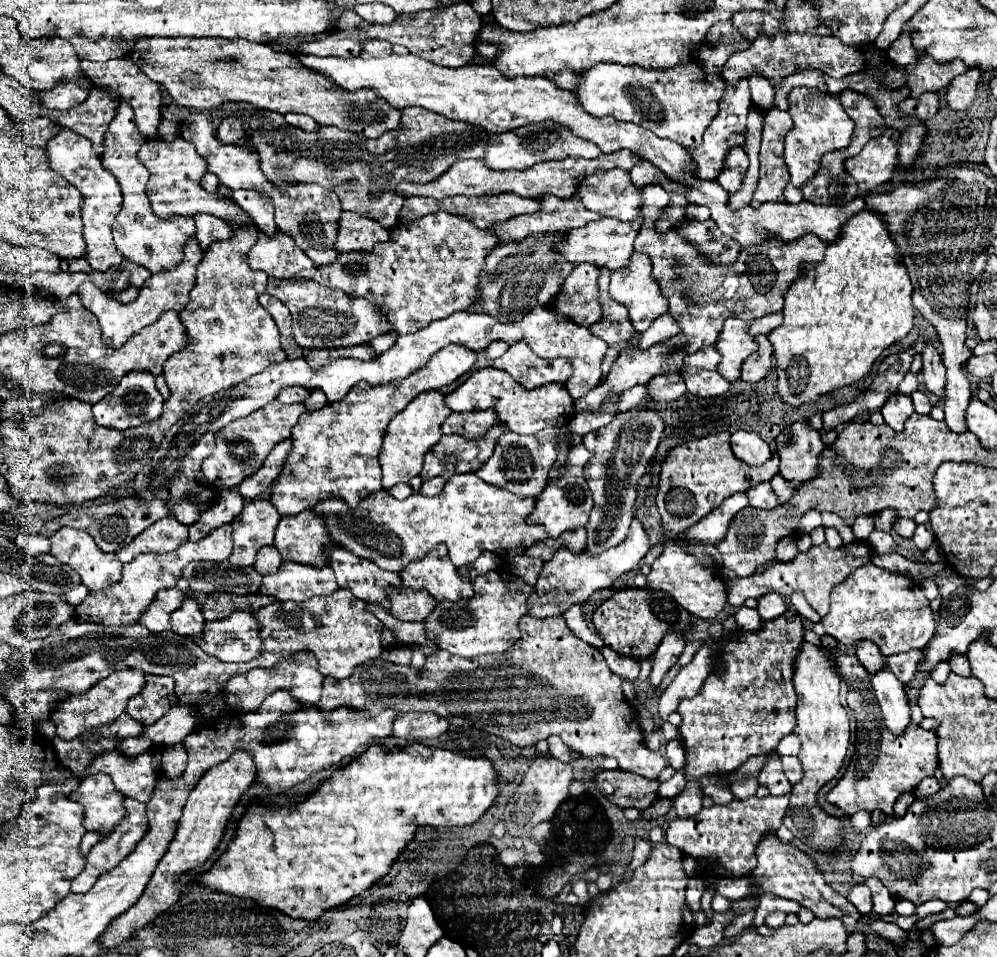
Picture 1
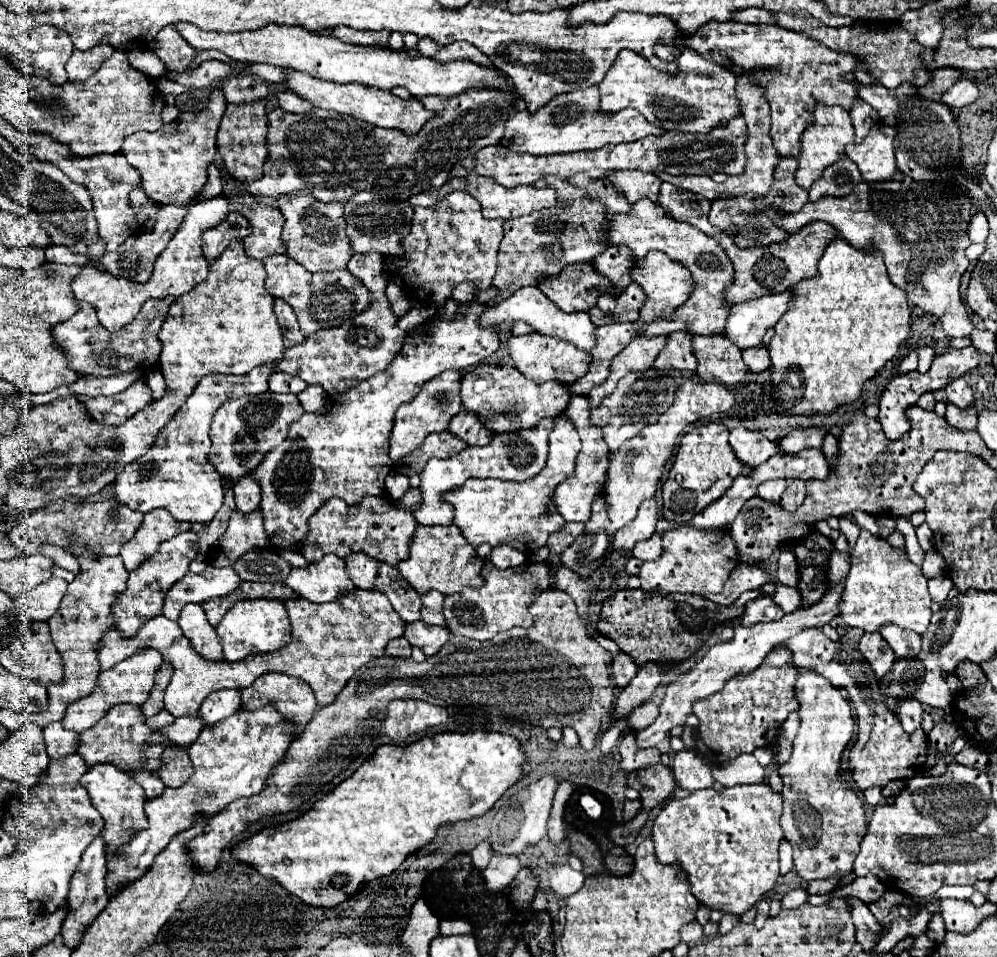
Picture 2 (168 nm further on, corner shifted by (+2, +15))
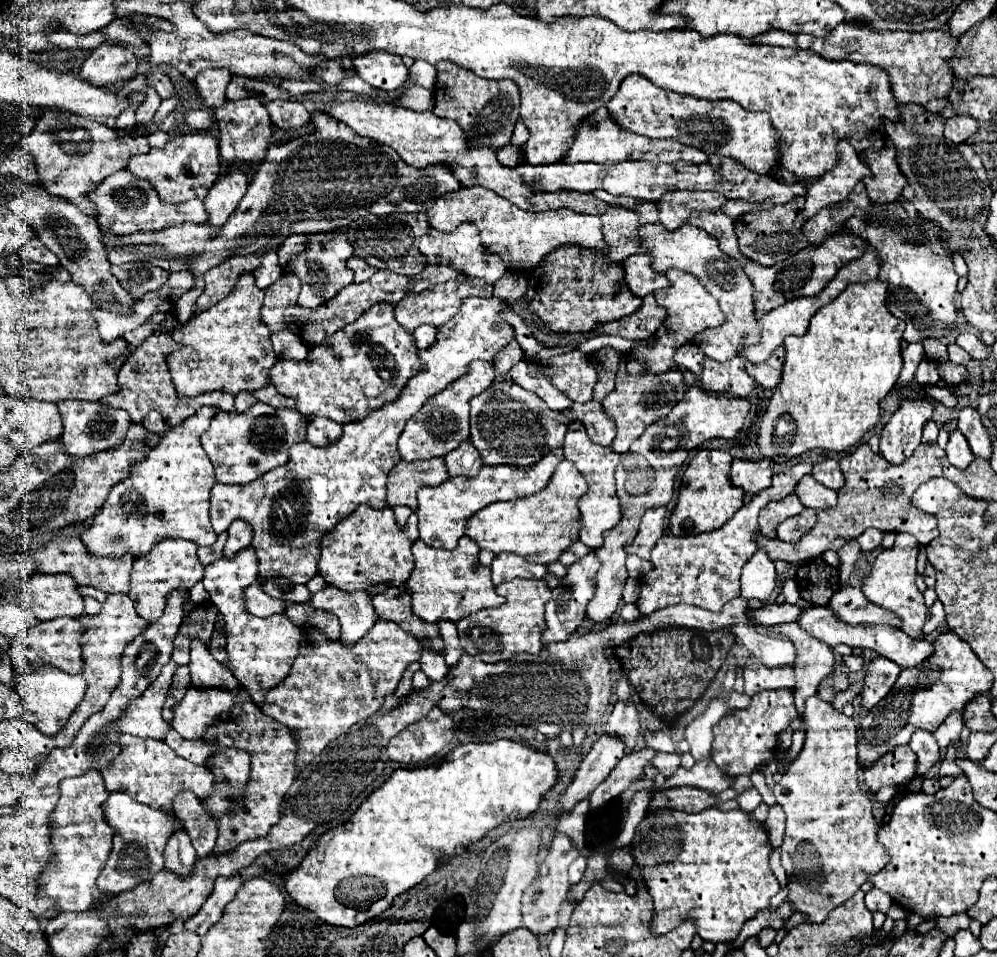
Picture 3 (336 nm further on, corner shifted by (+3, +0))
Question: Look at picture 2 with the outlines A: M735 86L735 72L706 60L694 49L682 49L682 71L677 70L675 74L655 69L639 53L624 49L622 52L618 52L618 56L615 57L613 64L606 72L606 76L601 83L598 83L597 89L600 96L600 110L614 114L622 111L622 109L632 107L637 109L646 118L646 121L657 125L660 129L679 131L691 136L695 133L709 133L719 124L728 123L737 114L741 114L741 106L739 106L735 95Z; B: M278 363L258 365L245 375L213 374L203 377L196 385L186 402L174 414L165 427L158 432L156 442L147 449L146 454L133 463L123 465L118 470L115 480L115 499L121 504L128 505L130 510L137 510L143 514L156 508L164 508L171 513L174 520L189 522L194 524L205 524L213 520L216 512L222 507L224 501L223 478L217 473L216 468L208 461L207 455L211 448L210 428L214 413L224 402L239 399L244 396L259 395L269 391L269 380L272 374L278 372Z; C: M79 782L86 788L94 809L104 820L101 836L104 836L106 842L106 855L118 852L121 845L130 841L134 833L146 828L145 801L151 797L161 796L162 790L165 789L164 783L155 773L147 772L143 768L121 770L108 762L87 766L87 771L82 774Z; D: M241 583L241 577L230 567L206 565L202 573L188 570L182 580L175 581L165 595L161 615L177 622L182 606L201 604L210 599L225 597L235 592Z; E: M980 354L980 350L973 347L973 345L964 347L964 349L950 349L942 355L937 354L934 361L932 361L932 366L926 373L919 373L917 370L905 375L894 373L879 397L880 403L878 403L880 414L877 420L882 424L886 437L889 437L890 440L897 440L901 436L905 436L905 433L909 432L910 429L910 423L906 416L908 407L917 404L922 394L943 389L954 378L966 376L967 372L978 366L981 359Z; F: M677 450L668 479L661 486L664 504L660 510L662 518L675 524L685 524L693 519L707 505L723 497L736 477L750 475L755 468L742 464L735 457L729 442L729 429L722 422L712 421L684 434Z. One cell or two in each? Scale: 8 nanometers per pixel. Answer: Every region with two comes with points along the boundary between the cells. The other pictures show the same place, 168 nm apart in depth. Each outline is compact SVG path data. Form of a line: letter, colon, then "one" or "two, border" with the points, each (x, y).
A: one
B: one
C: two, border (124, 771), (143, 790), (147, 798)
D: one
E: one
F: one

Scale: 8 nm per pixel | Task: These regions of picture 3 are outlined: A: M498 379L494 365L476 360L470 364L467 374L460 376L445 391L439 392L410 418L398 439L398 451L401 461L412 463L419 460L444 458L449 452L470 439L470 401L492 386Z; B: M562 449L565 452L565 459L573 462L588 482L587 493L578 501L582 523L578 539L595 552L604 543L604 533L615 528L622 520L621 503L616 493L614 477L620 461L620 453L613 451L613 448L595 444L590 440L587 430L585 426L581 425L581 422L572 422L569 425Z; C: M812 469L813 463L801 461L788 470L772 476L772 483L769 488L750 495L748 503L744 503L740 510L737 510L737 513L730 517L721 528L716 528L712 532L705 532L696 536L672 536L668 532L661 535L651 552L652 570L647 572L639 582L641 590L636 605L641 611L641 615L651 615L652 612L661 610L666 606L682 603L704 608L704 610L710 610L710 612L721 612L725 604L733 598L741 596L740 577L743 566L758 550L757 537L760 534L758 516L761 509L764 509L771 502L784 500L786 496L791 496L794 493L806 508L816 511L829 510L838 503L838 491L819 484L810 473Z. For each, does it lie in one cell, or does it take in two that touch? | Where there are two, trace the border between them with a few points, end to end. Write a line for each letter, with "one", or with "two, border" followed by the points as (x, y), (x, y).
A: one
B: one
C: two, border (809, 473), (806, 473), (801, 478), (793, 490), (794, 492)

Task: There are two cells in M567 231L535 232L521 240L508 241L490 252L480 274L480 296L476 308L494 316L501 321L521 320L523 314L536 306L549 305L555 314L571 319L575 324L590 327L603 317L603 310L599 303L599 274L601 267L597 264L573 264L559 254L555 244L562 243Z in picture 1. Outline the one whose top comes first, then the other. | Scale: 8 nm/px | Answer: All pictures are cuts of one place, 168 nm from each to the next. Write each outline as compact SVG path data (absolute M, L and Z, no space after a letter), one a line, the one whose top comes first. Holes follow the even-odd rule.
M567 231L535 232L521 240L508 241L499 245L490 252L485 261L484 269L480 274L480 296L476 308L484 313L494 316L501 321L521 320L523 314L536 306L549 305L555 296L561 292L567 276L574 271L576 264L570 262L559 254L555 244L562 243L567 236Z
M582 263L575 266L549 307L555 314L565 316L575 324L586 327L597 324L603 317L599 303L600 272L601 267L597 264Z

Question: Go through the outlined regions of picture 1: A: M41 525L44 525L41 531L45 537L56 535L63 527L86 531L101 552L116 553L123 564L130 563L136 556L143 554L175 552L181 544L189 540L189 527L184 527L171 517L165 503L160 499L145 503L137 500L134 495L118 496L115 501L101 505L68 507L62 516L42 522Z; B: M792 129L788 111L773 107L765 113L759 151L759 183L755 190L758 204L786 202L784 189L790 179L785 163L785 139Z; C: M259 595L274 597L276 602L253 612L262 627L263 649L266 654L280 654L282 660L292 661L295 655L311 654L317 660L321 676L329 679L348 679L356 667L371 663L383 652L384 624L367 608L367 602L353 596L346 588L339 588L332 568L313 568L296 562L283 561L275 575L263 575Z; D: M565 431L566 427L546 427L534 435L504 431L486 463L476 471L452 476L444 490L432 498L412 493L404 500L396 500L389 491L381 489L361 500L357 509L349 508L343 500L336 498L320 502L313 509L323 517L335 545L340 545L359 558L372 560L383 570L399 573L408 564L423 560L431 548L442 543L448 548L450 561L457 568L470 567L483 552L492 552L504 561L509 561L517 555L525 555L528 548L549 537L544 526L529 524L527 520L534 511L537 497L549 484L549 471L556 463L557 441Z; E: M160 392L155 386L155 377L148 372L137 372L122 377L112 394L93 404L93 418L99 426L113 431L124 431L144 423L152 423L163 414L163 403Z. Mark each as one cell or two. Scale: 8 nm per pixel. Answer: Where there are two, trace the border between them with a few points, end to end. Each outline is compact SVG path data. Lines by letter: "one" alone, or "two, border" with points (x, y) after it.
A: two, border (169, 515), (158, 519), (146, 527), (130, 543), (116, 553)
B: one
C: two, border (339, 589), (336, 589), (329, 595), (313, 596), (305, 602), (276, 601)
D: two, border (472, 473), (485, 482), (511, 493), (536, 497)
E: one

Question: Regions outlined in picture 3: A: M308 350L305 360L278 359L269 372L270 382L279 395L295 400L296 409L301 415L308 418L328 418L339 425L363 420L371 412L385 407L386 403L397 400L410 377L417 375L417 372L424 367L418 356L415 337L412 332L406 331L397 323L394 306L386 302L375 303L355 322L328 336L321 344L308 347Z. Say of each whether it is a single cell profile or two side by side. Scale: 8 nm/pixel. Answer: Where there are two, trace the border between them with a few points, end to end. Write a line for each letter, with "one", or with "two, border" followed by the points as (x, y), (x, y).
A: one

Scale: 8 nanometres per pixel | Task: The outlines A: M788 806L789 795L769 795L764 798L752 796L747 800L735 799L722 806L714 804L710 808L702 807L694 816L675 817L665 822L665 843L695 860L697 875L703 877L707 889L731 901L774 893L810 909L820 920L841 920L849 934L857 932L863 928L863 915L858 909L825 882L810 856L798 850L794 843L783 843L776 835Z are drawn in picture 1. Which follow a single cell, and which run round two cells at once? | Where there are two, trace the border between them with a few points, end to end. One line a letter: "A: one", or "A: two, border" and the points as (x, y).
A: two, border (775, 835), (766, 835), (759, 842), (757, 864), (751, 875), (704, 879)

